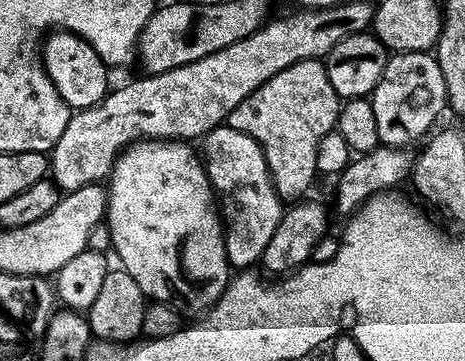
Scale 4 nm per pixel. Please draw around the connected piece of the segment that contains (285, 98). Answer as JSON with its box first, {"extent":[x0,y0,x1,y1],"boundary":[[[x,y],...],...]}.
{"extent":[225,59,341,202],"boundary":[[[322,59],[302,60],[253,90],[228,114],[225,124],[249,134],[262,146],[280,200],[299,202],[317,180],[317,146],[336,127],[340,107],[341,97],[333,90],[333,82],[329,82],[326,63]]]}

